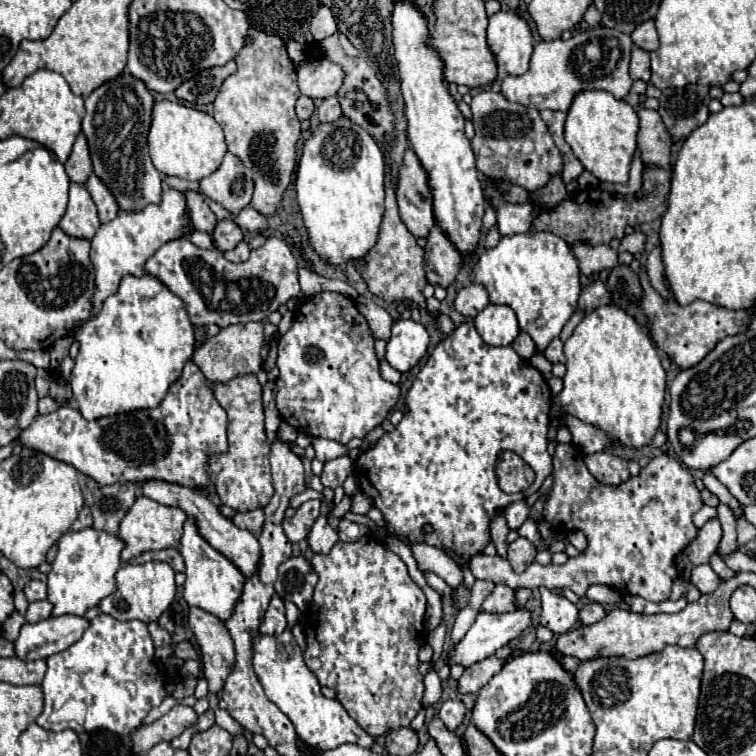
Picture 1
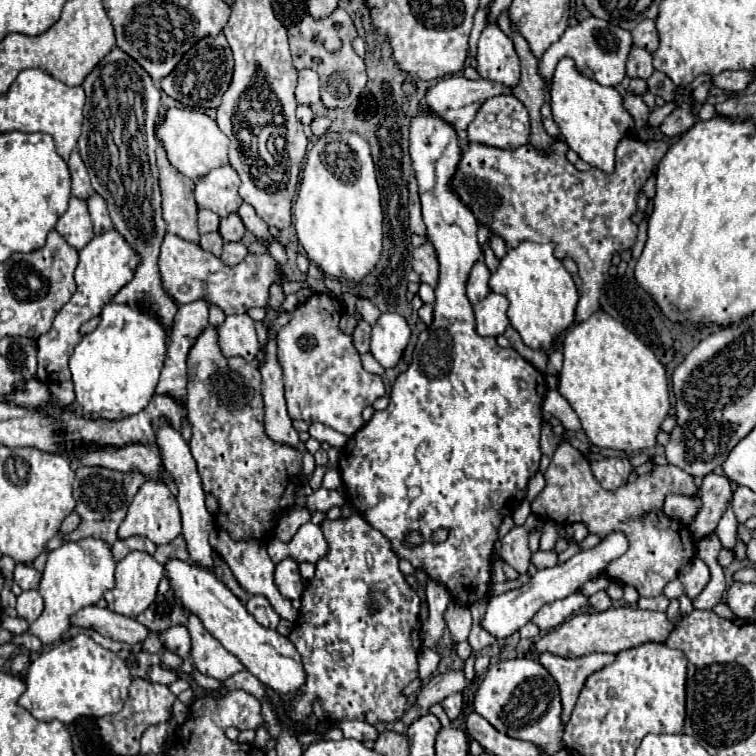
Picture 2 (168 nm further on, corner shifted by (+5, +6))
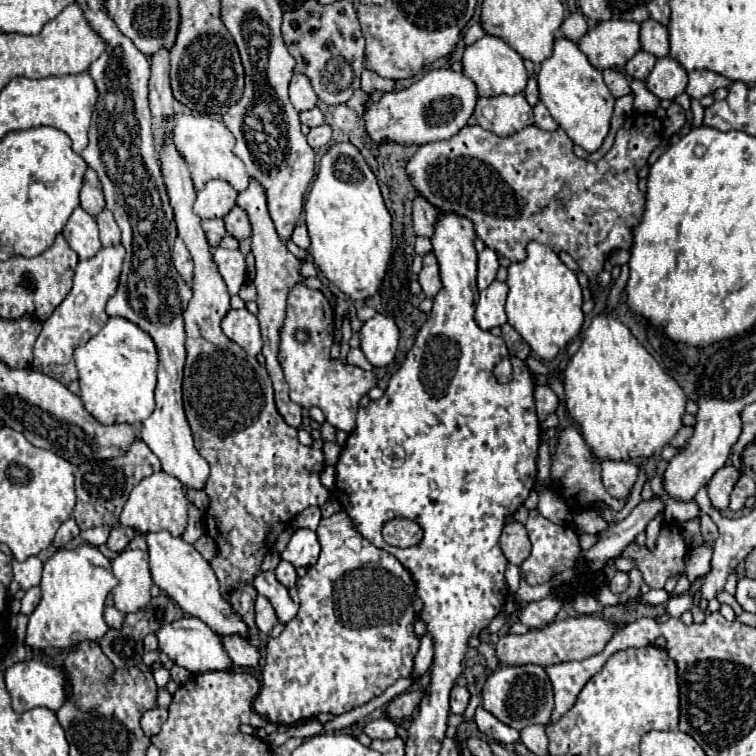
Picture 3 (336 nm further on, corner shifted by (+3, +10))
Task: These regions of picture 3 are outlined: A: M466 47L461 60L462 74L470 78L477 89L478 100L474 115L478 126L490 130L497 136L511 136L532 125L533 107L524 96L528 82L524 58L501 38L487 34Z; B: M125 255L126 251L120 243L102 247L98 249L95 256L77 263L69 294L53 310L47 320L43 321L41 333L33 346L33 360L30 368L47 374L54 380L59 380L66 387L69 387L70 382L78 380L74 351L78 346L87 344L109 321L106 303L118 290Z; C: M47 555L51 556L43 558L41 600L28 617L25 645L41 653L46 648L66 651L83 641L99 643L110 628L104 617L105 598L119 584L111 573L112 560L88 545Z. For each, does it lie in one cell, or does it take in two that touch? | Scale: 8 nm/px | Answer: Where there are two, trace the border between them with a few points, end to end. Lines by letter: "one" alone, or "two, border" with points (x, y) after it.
A: two, border (523, 93), (514, 93), (512, 95), (499, 94), (478, 98)
B: one
C: one

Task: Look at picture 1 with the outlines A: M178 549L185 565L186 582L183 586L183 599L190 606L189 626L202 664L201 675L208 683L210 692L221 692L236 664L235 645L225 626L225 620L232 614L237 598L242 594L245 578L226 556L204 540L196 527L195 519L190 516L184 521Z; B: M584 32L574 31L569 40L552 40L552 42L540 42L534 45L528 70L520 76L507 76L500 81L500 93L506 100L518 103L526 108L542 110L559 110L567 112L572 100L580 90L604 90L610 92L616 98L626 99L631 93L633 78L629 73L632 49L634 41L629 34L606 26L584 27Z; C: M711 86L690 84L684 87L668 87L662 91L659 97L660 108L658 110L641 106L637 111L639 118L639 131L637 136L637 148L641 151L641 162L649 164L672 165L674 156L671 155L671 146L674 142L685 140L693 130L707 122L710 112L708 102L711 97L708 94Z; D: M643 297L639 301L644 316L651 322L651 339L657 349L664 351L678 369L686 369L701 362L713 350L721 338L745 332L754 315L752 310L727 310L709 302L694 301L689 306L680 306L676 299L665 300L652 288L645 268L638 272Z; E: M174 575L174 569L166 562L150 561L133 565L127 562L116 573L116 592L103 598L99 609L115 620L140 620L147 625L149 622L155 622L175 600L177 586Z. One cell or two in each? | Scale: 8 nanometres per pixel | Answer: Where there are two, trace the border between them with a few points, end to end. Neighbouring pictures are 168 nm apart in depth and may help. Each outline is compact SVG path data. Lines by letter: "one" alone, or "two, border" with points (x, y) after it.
A: two, border (190, 607), (201, 607), (224, 621)
B: one
C: two, border (657, 110), (667, 130), (668, 137), (673, 142)
D: one
E: one

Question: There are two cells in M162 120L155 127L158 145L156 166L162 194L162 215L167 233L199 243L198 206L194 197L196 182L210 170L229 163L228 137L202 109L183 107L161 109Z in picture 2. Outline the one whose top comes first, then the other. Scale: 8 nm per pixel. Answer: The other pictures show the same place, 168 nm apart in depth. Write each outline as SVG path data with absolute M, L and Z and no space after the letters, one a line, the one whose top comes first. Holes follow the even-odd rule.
M183 107L161 109L162 120L155 127L156 139L165 149L172 166L187 176L187 179L198 182L210 170L229 163L228 137L217 127L213 118L209 118L202 109Z
M160 143L156 149L156 166L162 194L162 215L167 233L199 243L198 206L194 197L196 182L187 179L187 176L169 163L167 153Z

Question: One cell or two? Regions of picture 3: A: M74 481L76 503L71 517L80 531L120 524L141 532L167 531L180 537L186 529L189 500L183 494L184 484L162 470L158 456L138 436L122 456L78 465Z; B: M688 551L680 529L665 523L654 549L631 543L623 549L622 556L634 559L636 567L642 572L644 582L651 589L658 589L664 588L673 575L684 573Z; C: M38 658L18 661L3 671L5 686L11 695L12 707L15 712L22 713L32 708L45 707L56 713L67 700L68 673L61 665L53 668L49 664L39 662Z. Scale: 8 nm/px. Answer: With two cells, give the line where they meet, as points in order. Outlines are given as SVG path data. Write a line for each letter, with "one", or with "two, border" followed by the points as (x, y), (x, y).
A: two, border (161, 469), (144, 477), (128, 493), (128, 497), (118, 515), (117, 521), (119, 523)
B: one
C: one

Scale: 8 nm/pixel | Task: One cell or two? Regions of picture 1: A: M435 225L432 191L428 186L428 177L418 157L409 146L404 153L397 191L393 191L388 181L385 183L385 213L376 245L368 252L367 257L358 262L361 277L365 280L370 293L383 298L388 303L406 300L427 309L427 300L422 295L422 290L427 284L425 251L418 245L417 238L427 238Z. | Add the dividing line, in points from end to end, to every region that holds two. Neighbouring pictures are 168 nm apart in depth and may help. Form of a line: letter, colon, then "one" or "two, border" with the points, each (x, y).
A: two, border (395, 191), (394, 196), (399, 218), (416, 239)

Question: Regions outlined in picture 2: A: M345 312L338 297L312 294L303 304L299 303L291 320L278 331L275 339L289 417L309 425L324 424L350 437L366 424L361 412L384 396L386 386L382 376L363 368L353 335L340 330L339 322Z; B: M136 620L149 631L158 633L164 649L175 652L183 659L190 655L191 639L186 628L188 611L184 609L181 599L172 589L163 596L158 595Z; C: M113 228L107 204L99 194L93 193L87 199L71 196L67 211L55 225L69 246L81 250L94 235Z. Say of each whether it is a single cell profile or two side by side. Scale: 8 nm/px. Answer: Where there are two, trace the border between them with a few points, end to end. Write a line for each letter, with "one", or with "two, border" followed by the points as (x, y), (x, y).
A: one
B: two, border (185, 625), (173, 625), (158, 633)
C: two, border (86, 199), (87, 211), (94, 234)

